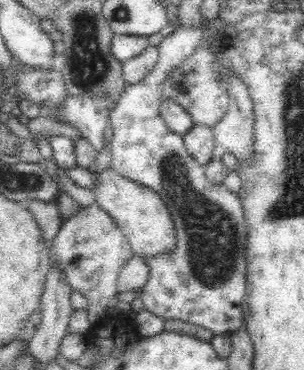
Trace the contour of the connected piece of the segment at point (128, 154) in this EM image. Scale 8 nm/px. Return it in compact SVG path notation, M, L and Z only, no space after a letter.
M199 26L177 27L172 34L164 37L158 45L158 62L152 72L145 76L138 84L126 85L124 94L121 94L119 103L110 112L109 125L113 128L113 139L109 143L112 154L112 169L119 175L129 178L149 187L163 198L173 225L177 248L167 254L143 257L149 267L149 278L145 282L139 295L144 308L164 319L181 319L182 321L202 326L213 331L215 335L230 334L243 324L244 296L247 278L247 223L241 199L225 185L213 186L205 176L201 166L185 149L183 138L171 131L165 121L161 119L159 108L162 104L159 85L181 64L196 48L199 43L207 43L211 53L219 54L219 45L212 44L205 38L204 30Z

